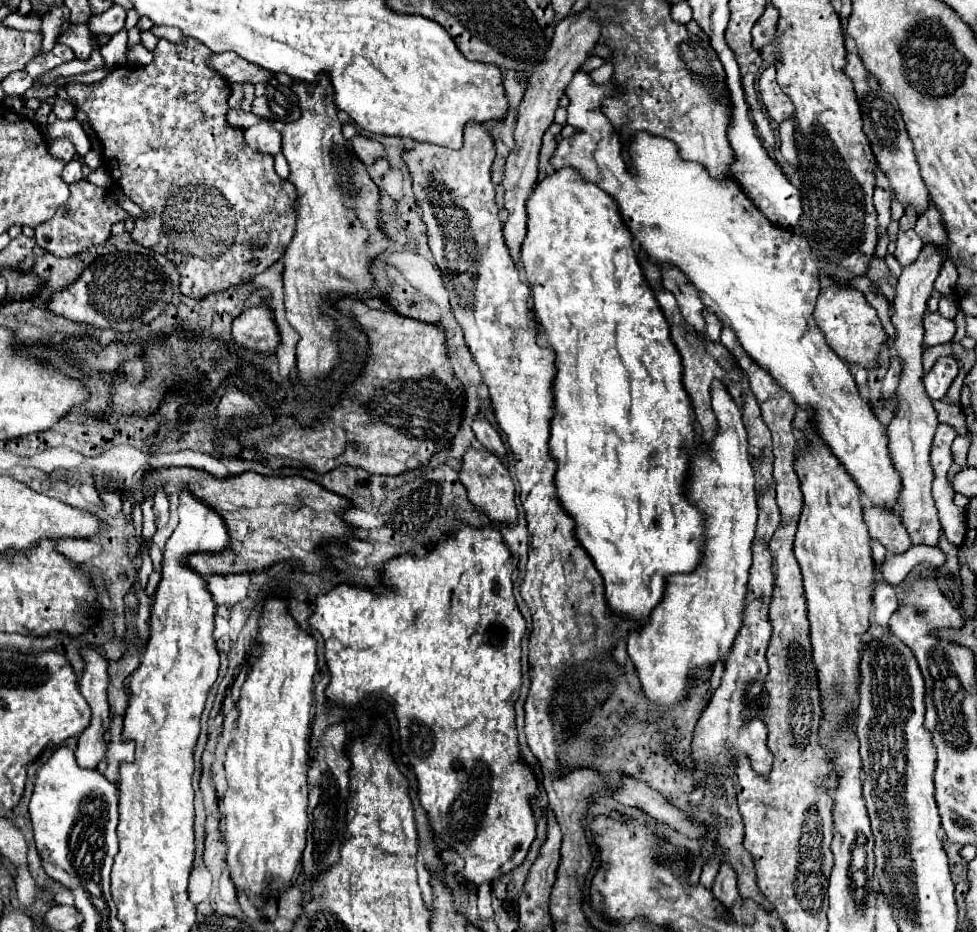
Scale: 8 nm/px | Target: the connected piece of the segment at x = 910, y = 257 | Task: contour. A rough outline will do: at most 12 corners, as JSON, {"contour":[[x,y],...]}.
{"contour":[[913,230],[899,232],[895,260],[913,264],[921,252],[921,240]]}

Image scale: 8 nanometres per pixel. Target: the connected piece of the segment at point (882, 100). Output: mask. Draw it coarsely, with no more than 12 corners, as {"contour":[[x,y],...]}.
{"contour":[[857,54],[855,86],[865,136],[895,200],[921,216],[929,192],[895,98]]}

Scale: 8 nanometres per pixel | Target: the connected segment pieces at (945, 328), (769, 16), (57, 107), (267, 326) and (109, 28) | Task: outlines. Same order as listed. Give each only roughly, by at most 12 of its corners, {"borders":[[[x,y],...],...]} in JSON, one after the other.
{"borders":[[[925,314],[925,346],[947,344],[955,320]],[[767,4],[753,26],[753,46],[773,42],[779,20],[777,8]],[[57,98],[53,114],[59,120],[73,120],[75,108]],[[265,304],[233,320],[233,342],[275,352],[281,336]],[[115,4],[91,16],[93,34],[113,36],[125,26],[127,10]]]}

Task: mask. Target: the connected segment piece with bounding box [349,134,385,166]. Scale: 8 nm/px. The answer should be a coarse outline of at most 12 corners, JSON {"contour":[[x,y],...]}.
{"contour":[[353,136],[351,142],[357,158],[365,166],[385,156],[377,140]]}

